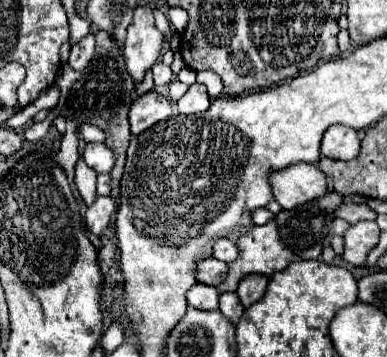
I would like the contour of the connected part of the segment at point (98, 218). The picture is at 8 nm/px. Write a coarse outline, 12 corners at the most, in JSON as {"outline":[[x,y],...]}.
{"outline":[[96,197],[86,211],[86,229],[102,237],[116,211],[114,197]]}

